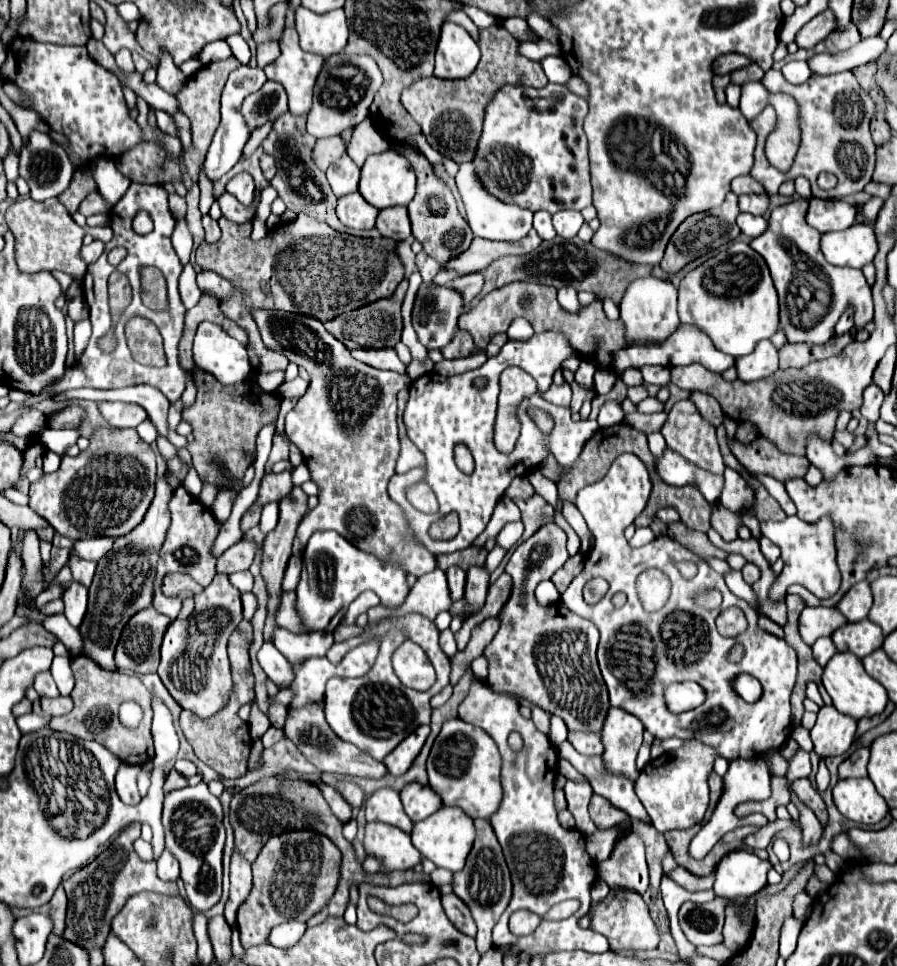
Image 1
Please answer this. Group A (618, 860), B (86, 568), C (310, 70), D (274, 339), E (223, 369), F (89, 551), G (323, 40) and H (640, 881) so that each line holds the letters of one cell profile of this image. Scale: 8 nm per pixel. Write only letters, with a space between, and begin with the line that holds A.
A H
B
C
D
E
F
G

